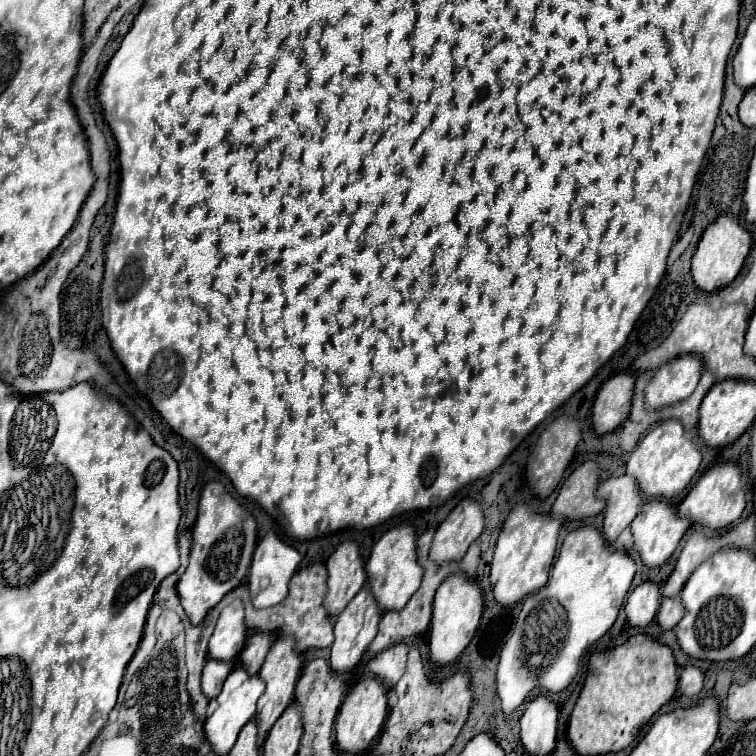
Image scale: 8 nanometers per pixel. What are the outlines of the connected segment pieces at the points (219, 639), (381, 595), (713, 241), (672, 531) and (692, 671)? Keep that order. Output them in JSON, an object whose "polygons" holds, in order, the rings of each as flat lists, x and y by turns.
{"polygons":[[[235,599,227,605,217,621,217,627,209,639,209,657,217,661,233,661,245,643,245,623,243,623,243,603]],[[399,525,389,529,371,549,371,557,367,561,367,587,371,589,373,597,381,611,401,611,405,603,413,597,413,593,421,585,423,569,417,565,417,545,415,545,415,531,409,525]],[[725,215,723,219,719,217,715,223,711,223,705,229,705,233,697,245,697,251,693,255,691,275,693,275,695,285,707,293,719,291,725,285,729,285,739,275,743,261,751,249,751,243,753,243,753,239,749,235,749,231,745,231,733,215]],[[649,501,643,505,641,513,633,519,631,523,631,533,633,533,633,547,639,553,641,561,647,567,659,567,663,565,673,551,677,549,681,537,685,535,685,531,689,529,689,519,679,519,675,507,663,503,663,501]],[[697,667,681,669,681,677,679,677,681,695,693,699,701,693,701,689,703,689,703,671,697,669]]]}

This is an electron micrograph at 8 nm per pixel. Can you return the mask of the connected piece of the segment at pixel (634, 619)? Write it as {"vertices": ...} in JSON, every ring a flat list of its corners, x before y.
{"vertices":[[651,581,639,585,631,595,629,601,625,605,625,613,627,613,627,621,631,627,645,627,653,621,657,609,659,609,659,601,661,601,661,593,659,587]]}

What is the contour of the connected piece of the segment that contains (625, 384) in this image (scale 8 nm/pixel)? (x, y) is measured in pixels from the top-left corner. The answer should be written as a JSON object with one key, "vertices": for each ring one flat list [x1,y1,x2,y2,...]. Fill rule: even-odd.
{"vertices":[[619,373,607,379,593,403,591,423,597,435,613,433,629,417,635,377,631,373]]}

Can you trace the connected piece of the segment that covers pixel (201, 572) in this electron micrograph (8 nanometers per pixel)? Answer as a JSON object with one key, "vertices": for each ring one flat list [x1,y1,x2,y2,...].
{"vertices":[[211,481,205,485,199,499,199,515,193,527,193,545,187,571,177,581,177,595,193,625,203,623,205,615,235,587,239,587,247,573,257,543,257,523,225,489]]}

